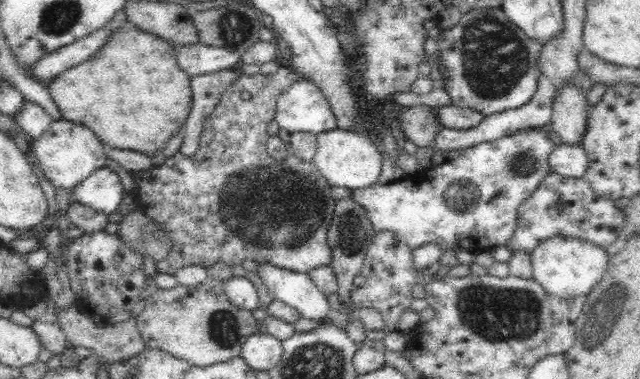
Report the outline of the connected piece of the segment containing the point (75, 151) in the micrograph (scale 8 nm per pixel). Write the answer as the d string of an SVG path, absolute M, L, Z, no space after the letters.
M64 118L53 120L46 131L40 137L31 139L29 144L32 157L39 161L39 169L44 171L45 177L54 186L72 189L93 171L108 165L105 146L100 138L86 125L72 120Z

